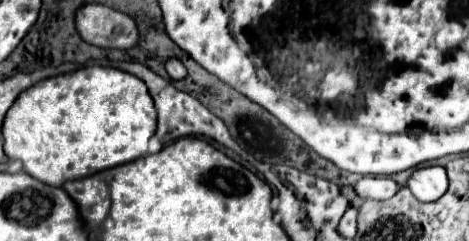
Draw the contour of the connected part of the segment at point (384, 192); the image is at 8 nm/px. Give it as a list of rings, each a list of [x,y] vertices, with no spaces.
[[[362,177],[358,183],[354,183],[354,191],[362,199],[388,199],[398,189],[400,185],[386,177]]]

